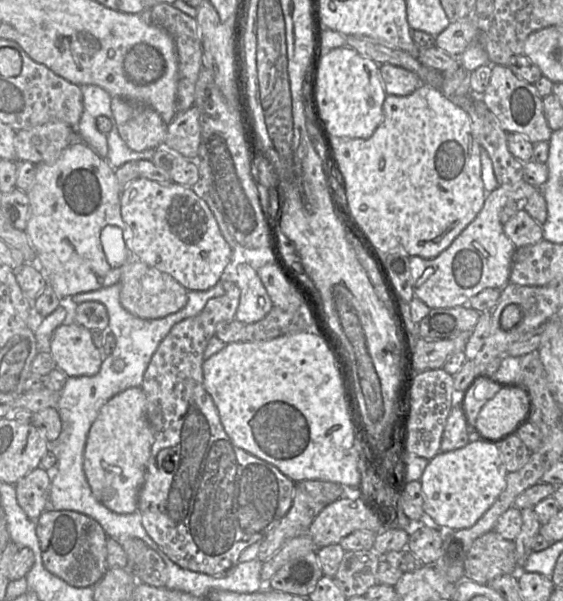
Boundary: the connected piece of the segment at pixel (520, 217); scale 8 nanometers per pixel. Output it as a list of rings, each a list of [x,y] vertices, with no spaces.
[[[523,208],[503,224],[503,230],[516,248],[536,244],[543,239],[542,225]]]

